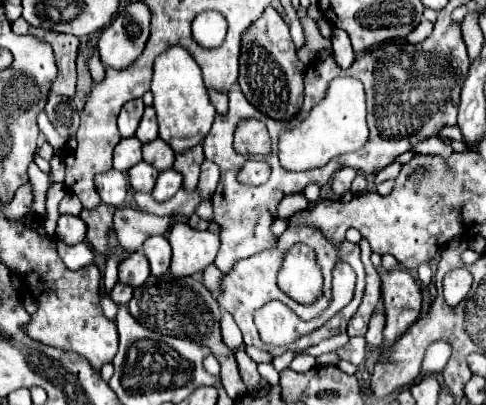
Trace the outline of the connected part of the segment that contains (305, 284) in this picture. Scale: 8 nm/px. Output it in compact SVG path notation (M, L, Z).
M300 244L300 250L288 250L278 270L278 286L296 302L310 304L320 296L322 272L314 252Z

